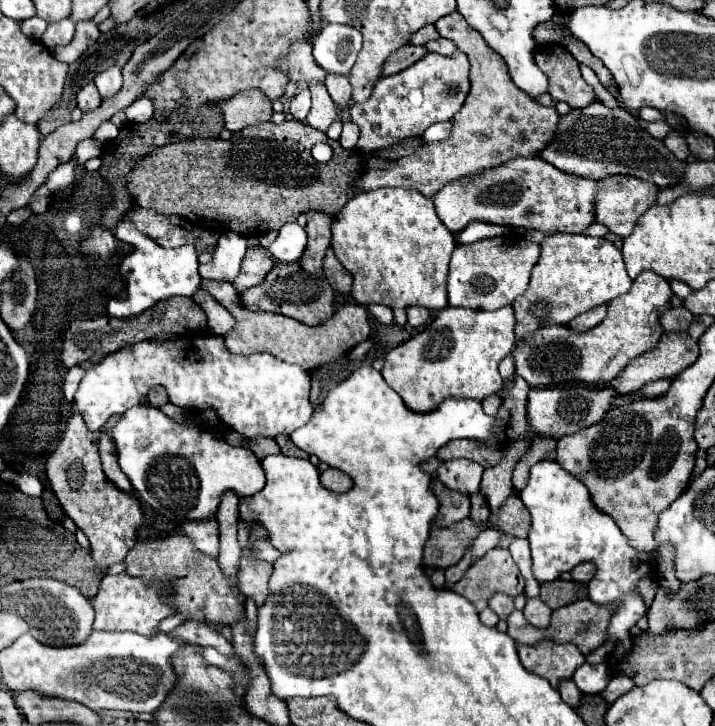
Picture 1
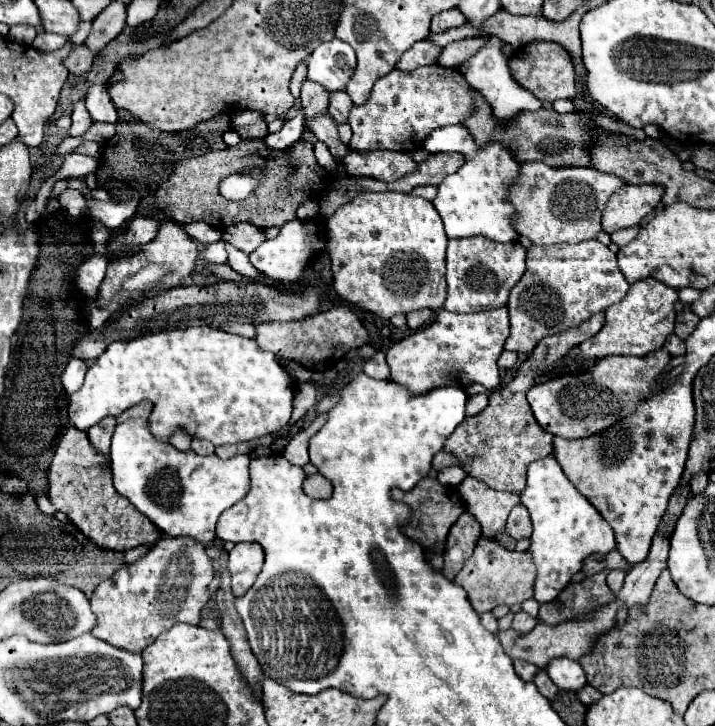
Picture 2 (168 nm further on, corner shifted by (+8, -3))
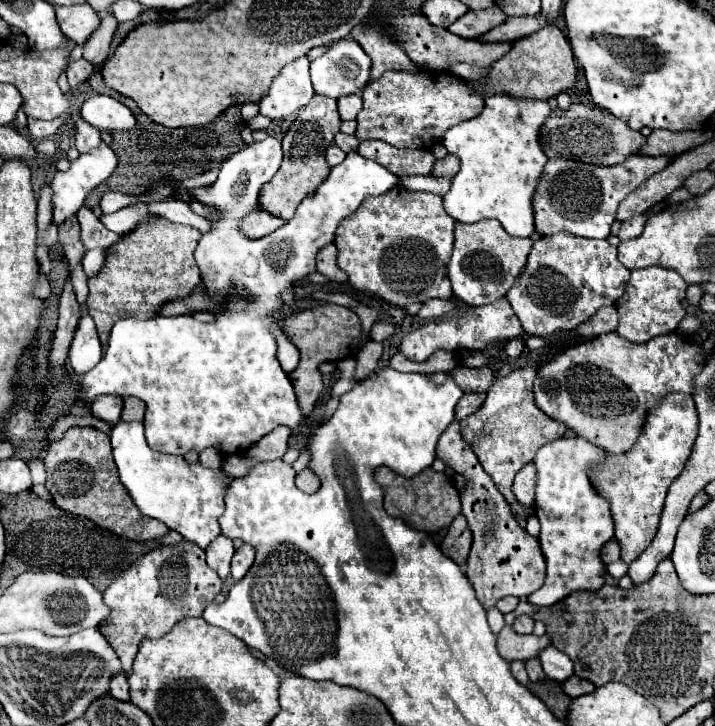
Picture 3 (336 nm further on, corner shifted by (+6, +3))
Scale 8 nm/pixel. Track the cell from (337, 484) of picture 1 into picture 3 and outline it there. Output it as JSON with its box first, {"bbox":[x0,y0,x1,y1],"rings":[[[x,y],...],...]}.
{"bbox":[296,469,320,493],"rings":[[[304,469],[296,475],[296,487],[304,493],[314,493],[320,487],[320,479],[310,469]]]}

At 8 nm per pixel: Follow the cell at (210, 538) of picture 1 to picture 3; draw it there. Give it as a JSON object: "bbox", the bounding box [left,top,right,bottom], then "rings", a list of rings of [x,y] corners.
{"bbox":[100,541,222,673],"rings":[[[182,541],[154,549],[116,577],[104,591],[104,601],[112,611],[100,625],[100,633],[108,639],[116,655],[120,655],[122,669],[128,673],[142,639],[166,635],[184,617],[202,617],[206,605],[210,605],[220,591],[222,579],[208,567],[204,551],[194,543]]]}

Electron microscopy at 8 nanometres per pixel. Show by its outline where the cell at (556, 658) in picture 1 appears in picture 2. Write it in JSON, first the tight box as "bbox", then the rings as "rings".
{"bbox":[514,659,540,681],"rings":[[[522,659],[514,661],[514,669],[516,669],[518,677],[524,679],[524,681],[532,681],[536,677],[536,673],[540,671],[540,667],[536,667],[536,665],[528,663],[528,661],[522,661]]]}

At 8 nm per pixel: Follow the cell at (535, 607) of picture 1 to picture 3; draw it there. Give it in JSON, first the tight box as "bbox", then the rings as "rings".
{"bbox":[512,615,534,635],"rings":[[[520,615],[520,617],[514,621],[512,629],[514,629],[516,633],[520,633],[520,635],[530,635],[532,629],[534,629],[534,619],[528,617],[528,615]]]}

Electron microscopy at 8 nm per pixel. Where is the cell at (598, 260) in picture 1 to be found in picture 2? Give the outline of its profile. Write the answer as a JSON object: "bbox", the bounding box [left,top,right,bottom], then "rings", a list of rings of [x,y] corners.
{"bbox":[504,239,630,353],"rings":[[[596,239],[580,241],[576,245],[572,245],[572,243],[556,243],[556,245],[542,245],[542,247],[532,245],[528,249],[528,257],[526,257],[526,273],[512,287],[510,301],[506,305],[510,311],[510,329],[512,331],[510,331],[510,337],[504,345],[504,349],[514,351],[514,353],[532,353],[536,343],[540,339],[544,339],[546,335],[554,335],[554,333],[560,333],[574,325],[580,325],[590,315],[600,313],[600,311],[608,309],[610,305],[618,303],[628,293],[628,287],[630,287],[628,281],[624,279],[624,275],[620,273],[618,265],[616,265],[616,255]]]}

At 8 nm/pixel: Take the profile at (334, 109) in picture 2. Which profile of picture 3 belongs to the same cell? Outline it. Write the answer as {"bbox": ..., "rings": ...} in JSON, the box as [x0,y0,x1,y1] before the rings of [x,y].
{"bbox":[338,95,362,121],"rings":[[[346,95],[344,99],[338,99],[338,111],[340,111],[342,121],[356,119],[360,109],[362,109],[362,97],[360,95],[350,95],[350,97]]]}

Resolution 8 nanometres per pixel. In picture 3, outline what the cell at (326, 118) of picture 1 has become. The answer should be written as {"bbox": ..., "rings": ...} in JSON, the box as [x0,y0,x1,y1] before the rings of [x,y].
{"bbox":[334,133,360,153],"rings":[[[338,133],[334,141],[336,141],[336,145],[338,145],[344,153],[352,153],[352,151],[356,151],[358,145],[360,145],[360,141],[358,141],[354,135],[344,135],[344,133]]]}

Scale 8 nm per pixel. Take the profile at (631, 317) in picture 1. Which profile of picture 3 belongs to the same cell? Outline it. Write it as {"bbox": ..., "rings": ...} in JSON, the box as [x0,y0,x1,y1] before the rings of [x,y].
{"bbox":[614,267,686,343],"rings":[[[648,267],[632,271],[624,295],[614,303],[620,315],[620,325],[616,333],[620,333],[624,339],[630,339],[632,343],[644,343],[656,335],[676,331],[680,319],[686,315],[686,311],[682,313],[680,303],[686,295],[686,287],[686,281],[674,269]]]}

